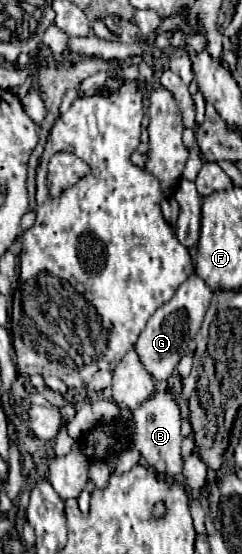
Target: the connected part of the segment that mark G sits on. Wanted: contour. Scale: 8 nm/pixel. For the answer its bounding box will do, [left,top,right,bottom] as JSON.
[135,274,213,382]

